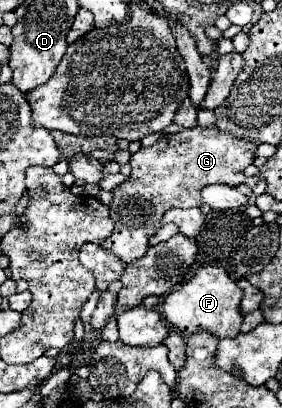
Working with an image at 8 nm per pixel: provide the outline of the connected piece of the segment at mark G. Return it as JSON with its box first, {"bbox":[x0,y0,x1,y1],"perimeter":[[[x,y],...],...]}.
{"bbox":[102,128,258,264],"perimeter":[[[188,128],[176,134],[162,134],[156,144],[140,148],[136,154],[130,158],[132,174],[130,180],[122,182],[118,188],[112,190],[112,204],[110,204],[110,218],[114,220],[114,232],[110,238],[102,242],[102,246],[108,252],[118,254],[126,264],[142,258],[148,248],[150,236],[162,226],[162,216],[166,210],[174,206],[190,208],[190,206],[200,206],[202,196],[200,190],[208,184],[228,184],[228,186],[238,186],[246,180],[244,168],[250,166],[256,160],[256,148],[258,142],[248,142],[238,136],[232,136],[230,132],[220,132],[220,128]]]}

